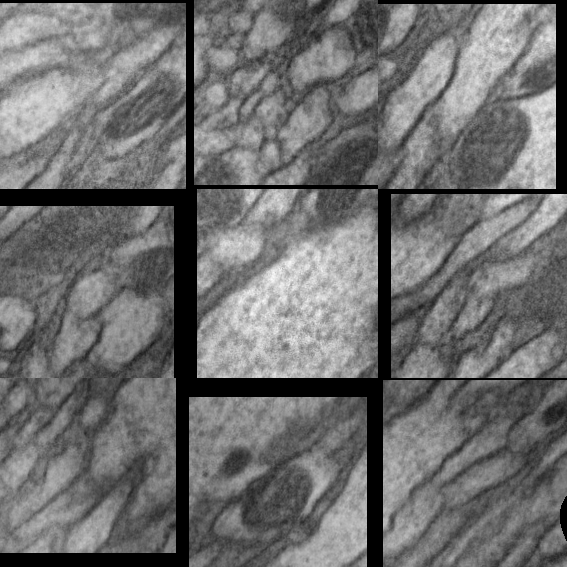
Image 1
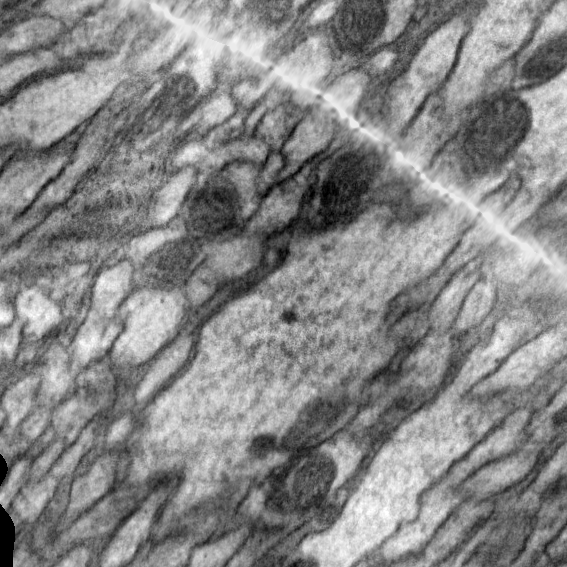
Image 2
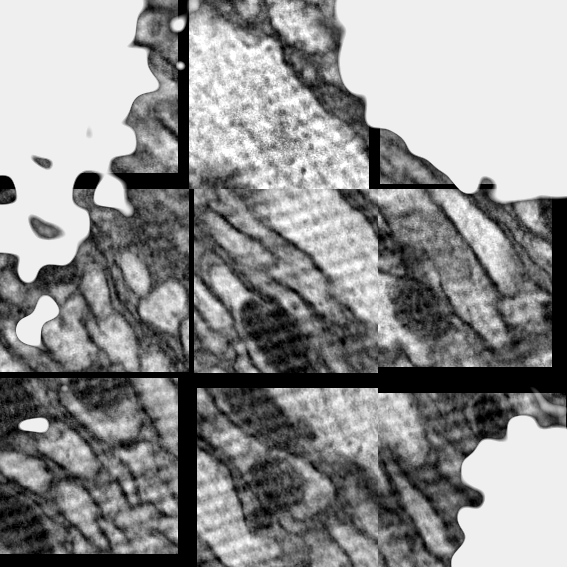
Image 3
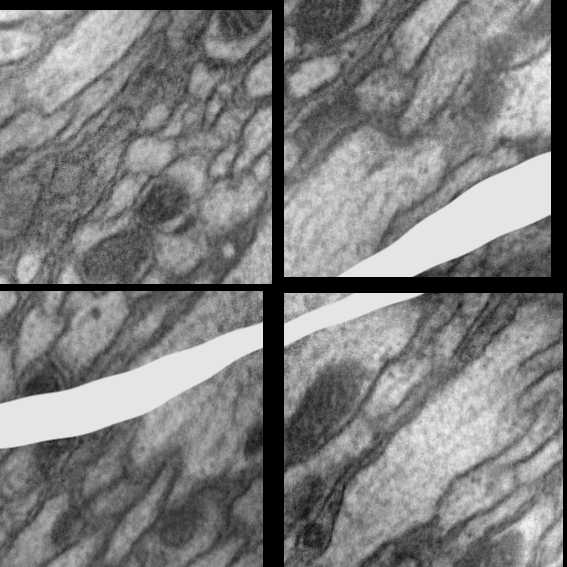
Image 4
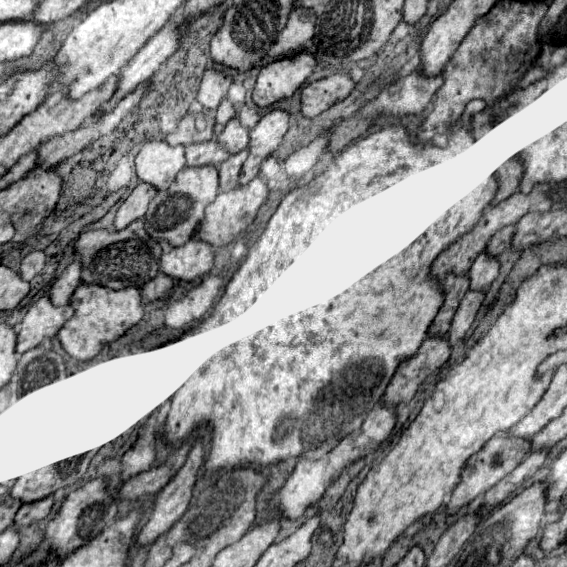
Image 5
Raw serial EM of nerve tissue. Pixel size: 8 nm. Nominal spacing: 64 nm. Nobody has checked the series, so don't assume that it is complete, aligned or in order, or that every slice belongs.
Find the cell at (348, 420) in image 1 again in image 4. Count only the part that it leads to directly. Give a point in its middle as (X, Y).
(398, 379)

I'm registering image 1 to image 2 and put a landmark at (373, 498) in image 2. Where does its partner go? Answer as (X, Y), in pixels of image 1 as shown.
(351, 511)

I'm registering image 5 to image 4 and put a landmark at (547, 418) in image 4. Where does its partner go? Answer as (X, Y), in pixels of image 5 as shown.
(550, 398)

